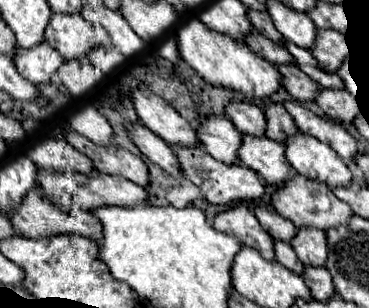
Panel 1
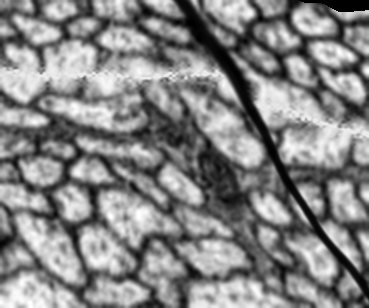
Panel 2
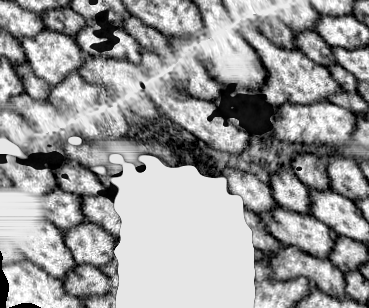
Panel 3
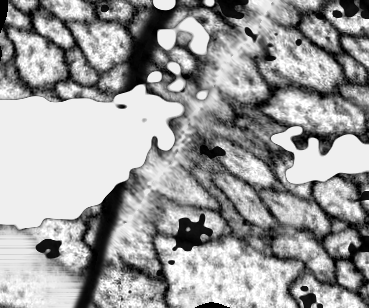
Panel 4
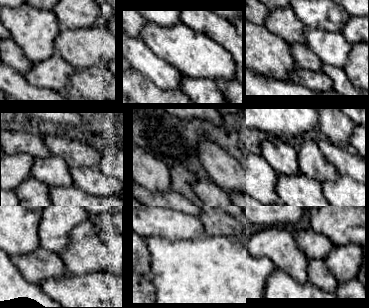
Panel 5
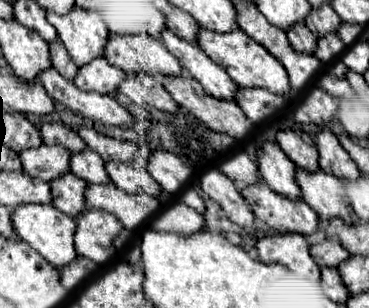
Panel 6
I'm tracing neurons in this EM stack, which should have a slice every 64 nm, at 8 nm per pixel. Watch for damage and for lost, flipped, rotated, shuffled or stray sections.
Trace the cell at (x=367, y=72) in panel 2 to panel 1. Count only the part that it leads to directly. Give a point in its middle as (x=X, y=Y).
(x=329, y=17)

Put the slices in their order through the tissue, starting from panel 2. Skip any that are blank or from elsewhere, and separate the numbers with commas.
2, 3, 4, 6, 5, 1

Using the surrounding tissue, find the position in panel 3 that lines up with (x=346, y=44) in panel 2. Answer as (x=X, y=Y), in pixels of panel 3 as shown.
(x=366, y=24)

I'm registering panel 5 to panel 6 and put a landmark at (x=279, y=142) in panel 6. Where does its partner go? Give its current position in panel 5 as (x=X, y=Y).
(x=269, y=163)

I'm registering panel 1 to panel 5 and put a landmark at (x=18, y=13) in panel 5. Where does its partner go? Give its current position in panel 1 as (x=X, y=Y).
(x=15, y=3)

